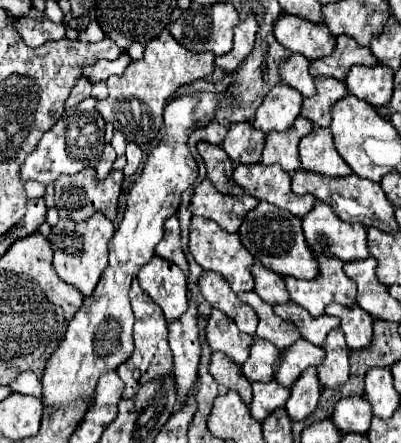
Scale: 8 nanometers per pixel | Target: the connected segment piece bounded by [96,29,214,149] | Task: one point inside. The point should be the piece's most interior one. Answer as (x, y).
(136, 101)

